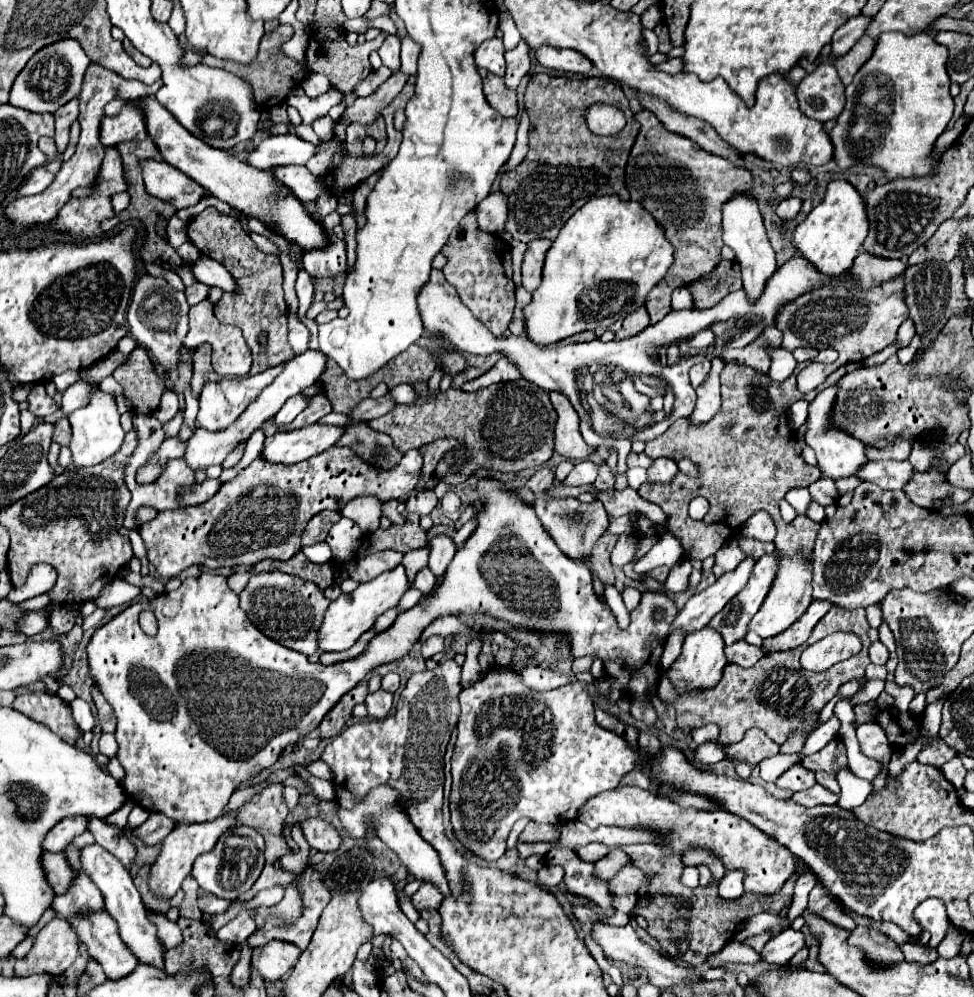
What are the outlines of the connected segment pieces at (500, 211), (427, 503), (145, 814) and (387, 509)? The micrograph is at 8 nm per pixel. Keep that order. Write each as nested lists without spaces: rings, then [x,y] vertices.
[[[502,191],[490,193],[476,207],[478,227],[488,233],[502,233],[508,215],[508,197]]]
[[[420,491],[420,493],[412,493],[408,499],[406,499],[406,511],[408,513],[418,513],[420,517],[422,515],[430,515],[432,509],[436,507],[438,499],[434,495],[434,491]]]
[[[136,805],[128,817],[127,827],[138,827],[149,817],[149,811],[141,805]]]
[[[394,499],[382,503],[382,515],[386,515],[395,525],[401,525],[406,520],[405,517],[401,516],[397,511],[398,503],[400,503],[400,501],[394,501]]]

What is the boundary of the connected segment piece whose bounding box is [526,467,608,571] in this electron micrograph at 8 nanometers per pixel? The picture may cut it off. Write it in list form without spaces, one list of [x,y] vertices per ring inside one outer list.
[[[542,467],[540,471],[536,471],[526,481],[526,487],[534,493],[534,505],[532,507],[534,507],[536,517],[540,519],[540,523],[548,531],[548,535],[554,539],[554,543],[560,547],[560,551],[592,571],[592,561],[590,561],[592,549],[594,549],[596,541],[608,529],[608,513],[606,513],[604,503],[602,501],[582,503],[574,497],[554,497],[554,495],[550,495],[550,491],[554,487],[554,471],[550,471],[548,467]]]

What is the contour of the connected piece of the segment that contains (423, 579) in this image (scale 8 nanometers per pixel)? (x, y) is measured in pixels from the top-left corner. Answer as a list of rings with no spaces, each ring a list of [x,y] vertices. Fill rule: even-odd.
[[[428,567],[422,569],[416,575],[412,586],[419,589],[423,594],[430,592],[436,584],[436,578]]]

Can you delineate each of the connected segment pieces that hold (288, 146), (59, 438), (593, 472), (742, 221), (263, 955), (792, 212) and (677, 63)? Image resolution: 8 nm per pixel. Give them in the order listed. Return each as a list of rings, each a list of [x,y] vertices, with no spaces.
[[[270,135],[250,155],[248,163],[256,169],[270,169],[276,165],[306,165],[316,153],[316,145],[298,135]]]
[[[62,417],[62,419],[58,419],[56,423],[56,431],[54,431],[54,441],[56,443],[60,443],[60,445],[68,445],[70,443],[70,435],[72,435],[72,427],[70,427],[70,423],[68,423],[68,419],[66,417]]]
[[[580,461],[570,475],[564,479],[564,485],[592,485],[598,475],[598,465],[592,461]]]
[[[738,193],[736,197],[728,199],[722,207],[722,227],[724,227],[724,243],[736,253],[736,261],[742,267],[742,279],[744,279],[744,289],[748,291],[750,301],[754,301],[756,293],[762,291],[766,279],[776,271],[777,263],[774,259],[774,249],[768,241],[766,227],[764,227],[764,217],[760,213],[758,199],[750,193]]]
[[[272,941],[252,951],[252,969],[256,969],[264,981],[278,981],[296,965],[300,953],[302,951],[292,943]]]
[[[786,197],[786,199],[780,201],[780,205],[778,205],[778,209],[776,209],[776,215],[778,215],[782,221],[792,221],[792,219],[798,215],[800,207],[802,207],[802,201],[800,201],[798,197]]]
[[[681,57],[668,59],[665,62],[656,66],[659,71],[664,71],[670,74],[676,74],[681,72],[684,63]]]

